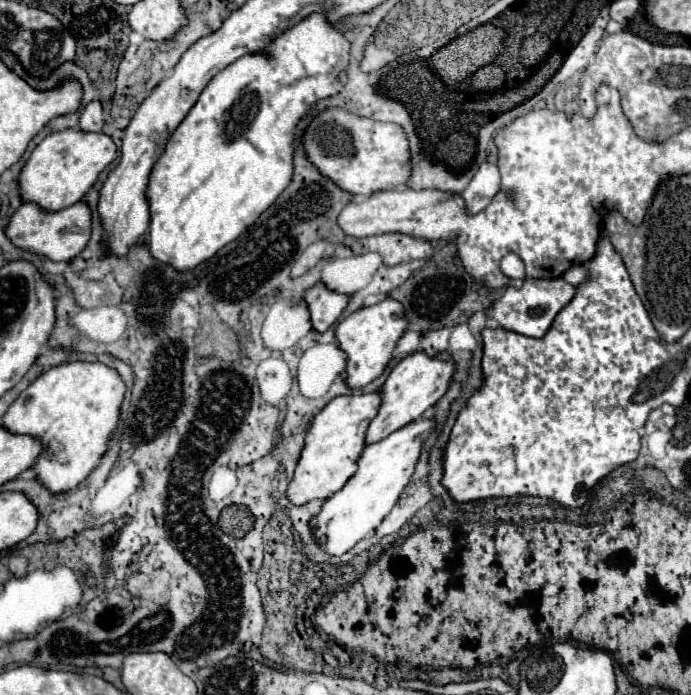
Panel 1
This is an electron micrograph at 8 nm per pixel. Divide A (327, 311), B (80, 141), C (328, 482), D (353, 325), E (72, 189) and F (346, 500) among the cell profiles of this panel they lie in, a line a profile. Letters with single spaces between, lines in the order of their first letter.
A
B E
C
D
F

